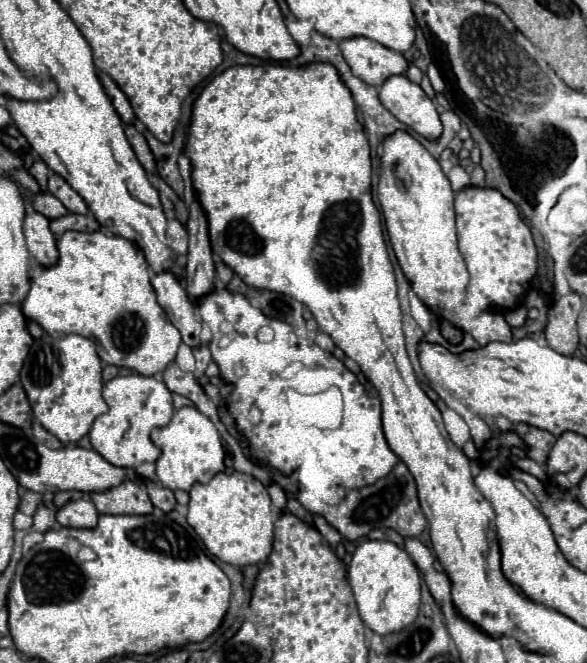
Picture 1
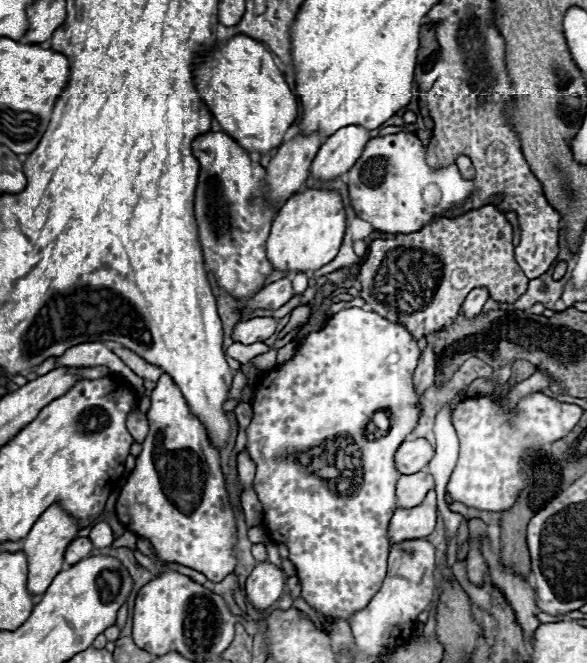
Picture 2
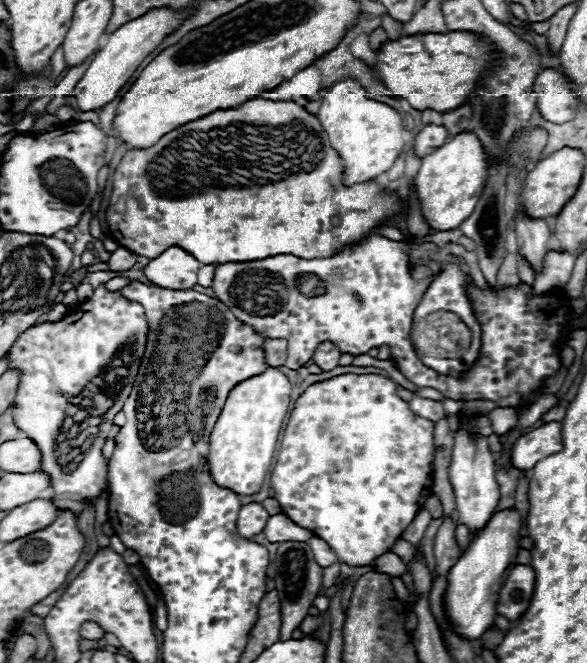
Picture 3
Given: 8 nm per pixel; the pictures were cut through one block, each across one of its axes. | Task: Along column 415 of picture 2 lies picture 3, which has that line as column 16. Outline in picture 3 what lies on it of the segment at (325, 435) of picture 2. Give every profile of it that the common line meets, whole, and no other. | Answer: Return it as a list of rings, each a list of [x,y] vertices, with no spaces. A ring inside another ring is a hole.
[[[98,286],[92,298],[82,302],[76,308],[76,312],[70,312],[60,322],[42,322],[30,326],[16,338],[16,342],[8,350],[8,368],[16,368],[22,374],[14,396],[12,420],[14,426],[38,446],[42,454],[40,470],[50,478],[50,486],[54,490],[50,500],[62,512],[70,510],[76,516],[80,516],[84,510],[84,502],[86,500],[96,502],[106,488],[108,466],[106,466],[106,458],[102,456],[102,446],[112,428],[112,418],[122,410],[132,390],[132,382],[138,374],[138,362],[144,354],[146,332],[148,332],[148,324],[146,324],[144,308],[140,304],[126,302],[120,296],[120,292],[108,292],[104,286]],[[72,404],[82,406],[84,410],[70,410]],[[46,410],[64,410],[64,422],[56,422],[56,418],[50,420],[50,416],[46,418]],[[106,412],[110,416],[108,420],[110,424],[102,422]],[[86,414],[94,414],[94,420],[88,422]],[[100,430],[106,434],[106,438],[98,436]]]

